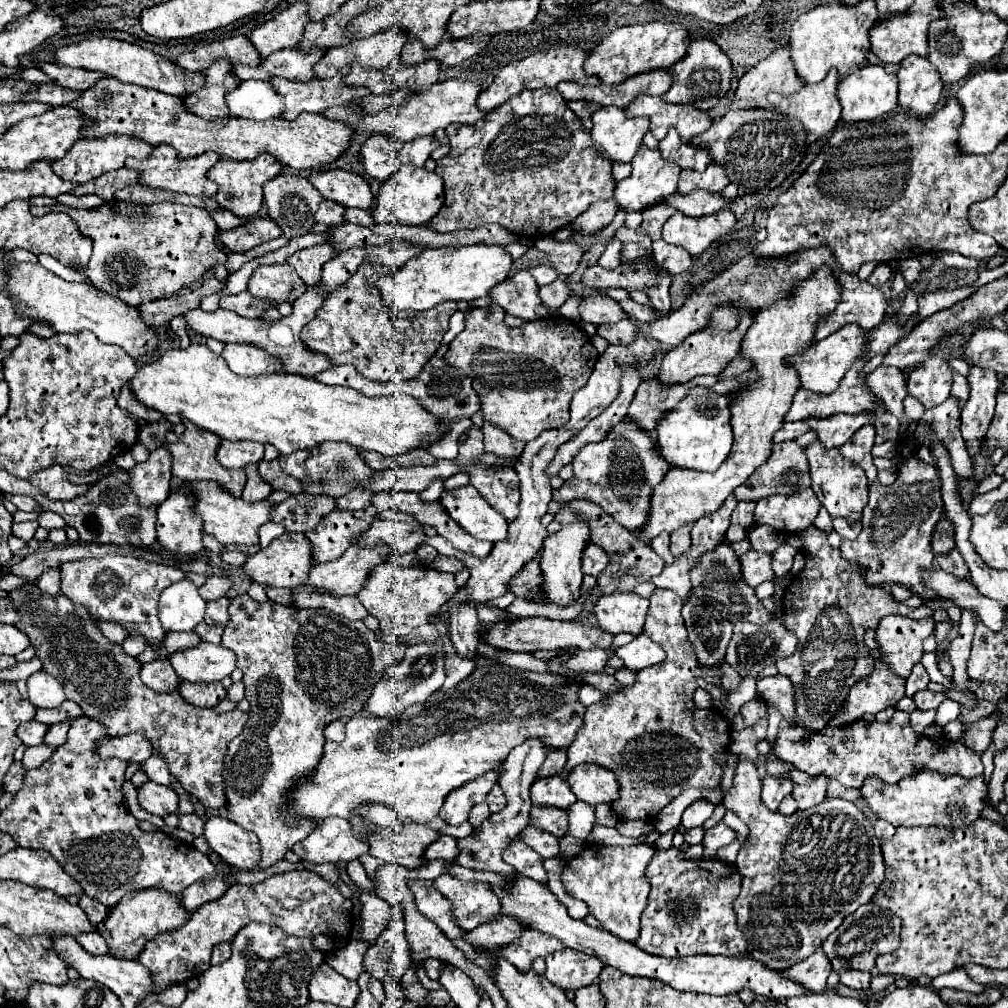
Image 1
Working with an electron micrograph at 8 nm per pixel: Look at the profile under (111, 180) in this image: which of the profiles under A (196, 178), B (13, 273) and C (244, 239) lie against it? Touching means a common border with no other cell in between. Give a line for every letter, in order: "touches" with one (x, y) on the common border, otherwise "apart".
A: touches (135, 170)
B: apart
C: apart

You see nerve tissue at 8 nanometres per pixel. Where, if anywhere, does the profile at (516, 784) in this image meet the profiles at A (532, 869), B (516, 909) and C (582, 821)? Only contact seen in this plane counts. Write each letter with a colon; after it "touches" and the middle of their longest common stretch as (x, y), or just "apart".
A: touches (508, 862)
B: touches (488, 871)
C: apart

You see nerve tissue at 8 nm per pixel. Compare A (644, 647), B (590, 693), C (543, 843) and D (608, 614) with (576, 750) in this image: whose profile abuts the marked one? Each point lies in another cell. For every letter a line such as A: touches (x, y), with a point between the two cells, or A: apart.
A: touches (659, 646)
B: touches (595, 702)
C: apart
D: touches (645, 615)

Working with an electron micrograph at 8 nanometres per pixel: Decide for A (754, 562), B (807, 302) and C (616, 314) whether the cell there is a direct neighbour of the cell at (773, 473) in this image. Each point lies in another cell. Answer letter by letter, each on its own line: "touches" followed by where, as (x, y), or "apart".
A: apart
B: touches (755, 469)
C: apart

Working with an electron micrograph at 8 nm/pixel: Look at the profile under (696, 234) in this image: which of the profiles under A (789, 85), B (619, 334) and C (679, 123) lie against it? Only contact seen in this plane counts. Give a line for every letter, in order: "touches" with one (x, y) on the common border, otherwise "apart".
A: apart
B: apart
C: apart

